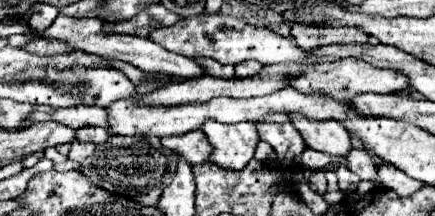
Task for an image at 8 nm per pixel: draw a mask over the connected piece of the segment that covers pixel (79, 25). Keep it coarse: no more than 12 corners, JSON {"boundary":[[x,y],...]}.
{"boundary":[[58,16],[38,38],[144,72],[200,78],[204,68],[148,38],[104,34],[102,20]]}

